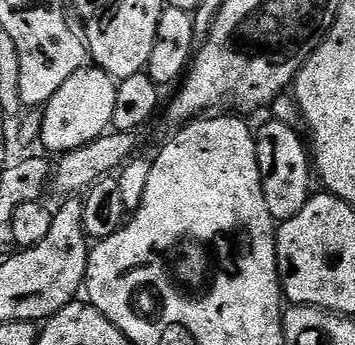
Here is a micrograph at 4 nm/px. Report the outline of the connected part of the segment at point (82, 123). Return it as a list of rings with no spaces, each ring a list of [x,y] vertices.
[[[96,66],[76,71],[48,100],[42,109],[40,145],[64,154],[79,146],[90,144],[104,135],[113,123],[117,84],[112,76]]]

